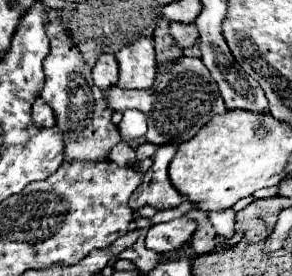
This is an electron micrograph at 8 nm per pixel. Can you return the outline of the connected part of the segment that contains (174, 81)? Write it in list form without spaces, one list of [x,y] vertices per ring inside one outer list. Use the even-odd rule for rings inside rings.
[[[187,56],[161,64],[149,90],[121,90],[113,86],[105,92],[105,100],[115,112],[125,112],[129,108],[141,110],[149,122],[147,138],[159,138],[159,142],[153,142],[155,146],[183,144],[193,138],[201,130],[201,126],[205,126],[215,114],[225,112],[225,102],[221,102],[221,94],[217,94],[217,84],[213,82],[207,66],[199,58]]]

